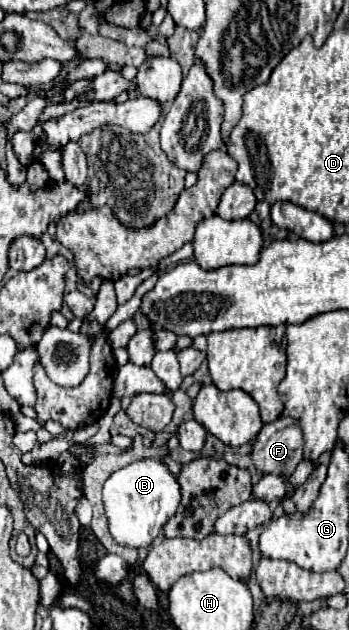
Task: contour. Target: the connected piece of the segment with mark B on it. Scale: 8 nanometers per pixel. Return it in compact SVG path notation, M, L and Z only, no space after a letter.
M160 457L138 459L114 471L104 483L104 511L108 517L110 533L116 543L126 547L148 547L166 525L166 521L176 513L178 505L180 483Z

